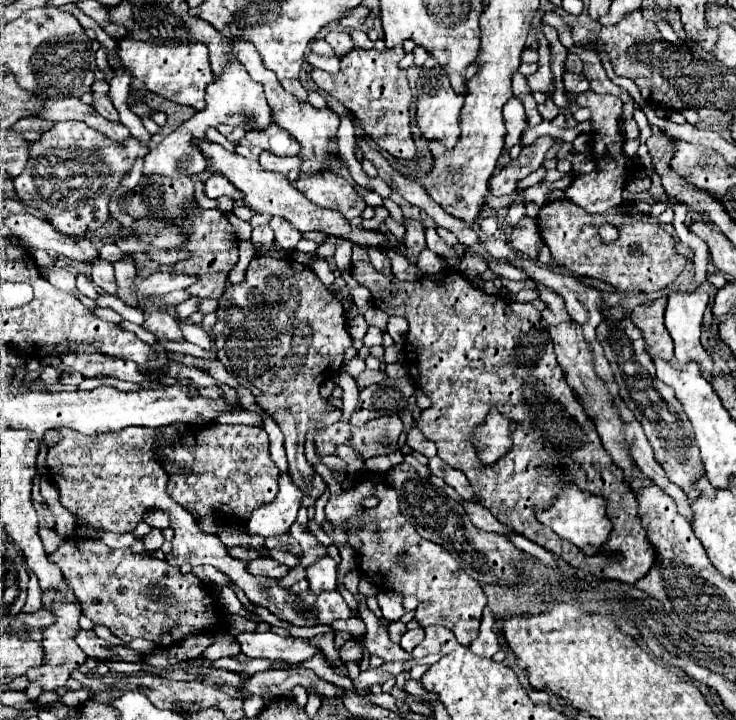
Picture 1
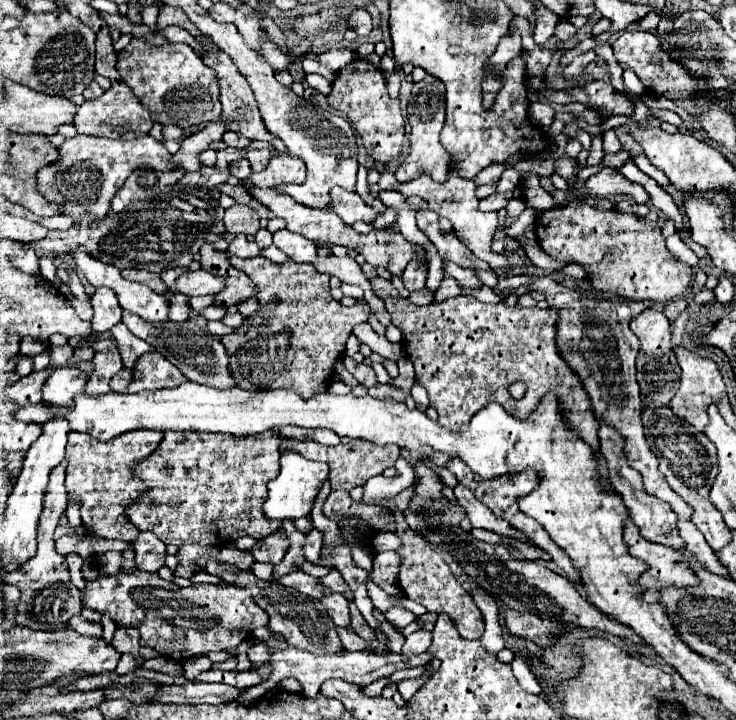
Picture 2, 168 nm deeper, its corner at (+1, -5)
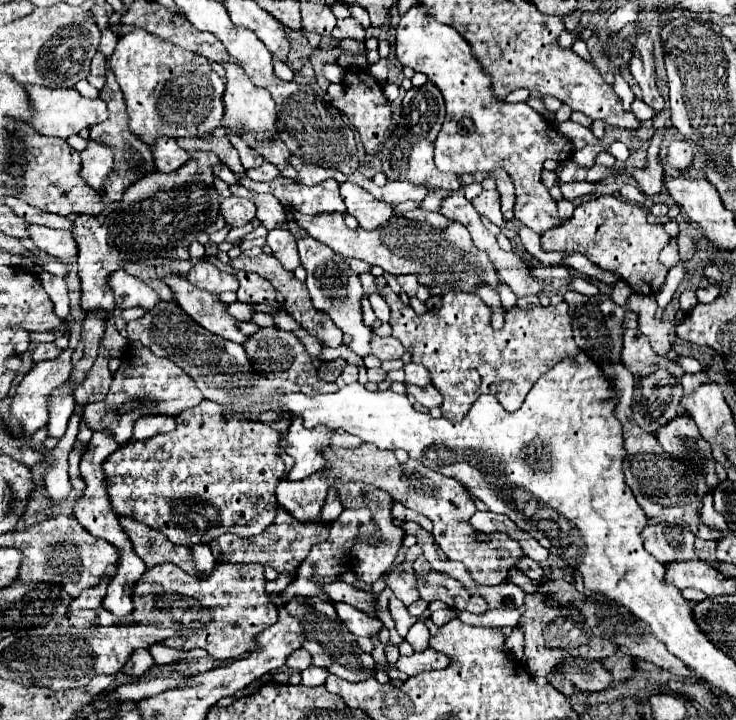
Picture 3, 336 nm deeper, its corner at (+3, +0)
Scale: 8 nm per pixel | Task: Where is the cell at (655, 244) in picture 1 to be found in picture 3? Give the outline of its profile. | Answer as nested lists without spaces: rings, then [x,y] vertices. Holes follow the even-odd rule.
[[[603,194],[589,202],[575,206],[575,212],[563,224],[549,228],[541,234],[541,248],[545,252],[581,252],[593,264],[617,274],[637,294],[655,294],[663,288],[667,278],[667,266],[661,264],[659,252],[667,246],[669,234],[659,224],[647,222],[647,212],[611,194]]]

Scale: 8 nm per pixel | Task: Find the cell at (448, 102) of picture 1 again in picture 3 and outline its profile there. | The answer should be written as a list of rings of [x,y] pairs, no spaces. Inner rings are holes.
[[[427,82],[421,88],[411,88],[403,98],[403,112],[397,128],[389,134],[385,144],[381,146],[381,162],[383,172],[389,180],[409,180],[415,184],[425,184],[429,188],[457,190],[459,178],[457,174],[439,172],[433,164],[433,142],[441,130],[445,118],[445,104],[439,88],[433,82]]]

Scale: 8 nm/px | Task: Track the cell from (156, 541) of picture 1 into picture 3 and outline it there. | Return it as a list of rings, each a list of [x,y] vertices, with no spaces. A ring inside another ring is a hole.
[[[119,518],[119,522],[121,522],[123,530],[127,532],[127,536],[131,538],[137,556],[147,564],[147,568],[153,568],[153,566],[163,564],[163,562],[171,562],[171,564],[177,564],[187,574],[197,576],[195,566],[191,562],[189,548],[169,542],[163,534],[159,534],[157,530],[145,526],[137,520]]]

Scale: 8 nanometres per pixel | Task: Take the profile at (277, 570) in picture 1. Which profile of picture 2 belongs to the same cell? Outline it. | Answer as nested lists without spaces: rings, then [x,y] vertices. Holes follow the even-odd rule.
[[[303,571],[289,573],[289,575],[281,577],[279,583],[283,583],[285,587],[291,587],[291,589],[297,589],[299,593],[303,593],[307,597],[313,597],[313,599],[321,599],[327,593],[327,589],[321,585],[321,581],[317,577],[311,577]]]

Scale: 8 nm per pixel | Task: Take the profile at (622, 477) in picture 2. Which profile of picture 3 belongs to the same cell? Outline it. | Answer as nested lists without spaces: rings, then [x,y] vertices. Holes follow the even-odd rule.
[[[649,520],[641,532],[645,550],[661,564],[671,560],[697,560],[695,536],[687,528]]]

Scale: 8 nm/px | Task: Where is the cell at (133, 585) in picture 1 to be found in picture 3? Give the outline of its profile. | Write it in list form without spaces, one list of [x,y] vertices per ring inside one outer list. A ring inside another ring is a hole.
[[[218,563],[209,578],[185,574],[175,564],[161,564],[147,570],[133,586],[135,624],[153,624],[183,632],[167,638],[163,646],[175,650],[203,648],[217,660],[235,660],[255,648],[253,638],[277,622],[277,608],[267,598],[261,564]]]

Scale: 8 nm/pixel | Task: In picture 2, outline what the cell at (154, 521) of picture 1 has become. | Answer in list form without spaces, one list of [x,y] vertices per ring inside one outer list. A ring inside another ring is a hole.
[[[273,429],[273,431],[267,431],[263,435],[253,435],[253,437],[235,437],[235,435],[219,435],[219,433],[203,433],[203,431],[181,431],[181,433],[175,433],[175,431],[167,431],[165,433],[165,439],[161,441],[161,445],[145,459],[137,461],[131,465],[133,473],[143,479],[143,483],[147,485],[147,493],[137,497],[127,509],[125,509],[125,517],[129,519],[129,523],[133,523],[139,531],[151,531],[155,533],[165,545],[185,545],[185,543],[201,543],[201,545],[209,545],[209,543],[227,543],[227,541],[233,541],[233,539],[239,539],[239,537],[253,537],[253,539],[263,539],[267,535],[271,535],[273,531],[277,531],[281,527],[281,521],[271,521],[263,515],[263,503],[265,503],[265,497],[267,497],[267,483],[271,479],[275,479],[275,475],[279,475],[279,445],[281,445],[281,439],[283,435]]]

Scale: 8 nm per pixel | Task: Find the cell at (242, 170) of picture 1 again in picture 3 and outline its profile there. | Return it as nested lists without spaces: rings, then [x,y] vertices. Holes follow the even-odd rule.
[[[293,210],[295,222],[309,232],[315,240],[327,244],[341,256],[353,256],[367,264],[381,266],[385,272],[399,274],[417,274],[419,284],[425,286],[449,286],[461,292],[475,292],[477,284],[489,284],[497,290],[499,278],[497,272],[483,250],[477,250],[471,242],[471,236],[463,224],[453,222],[447,230],[433,230],[429,224],[407,220],[405,216],[391,216],[385,226],[377,230],[351,230],[343,222],[341,212],[333,214],[315,214],[305,216]]]

